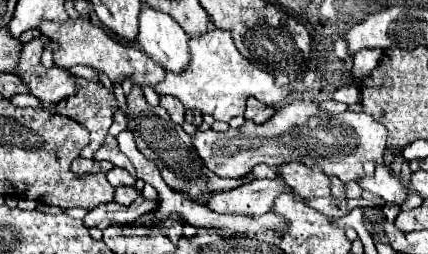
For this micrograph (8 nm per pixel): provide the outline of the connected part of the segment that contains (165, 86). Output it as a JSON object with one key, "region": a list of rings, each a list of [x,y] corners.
{"region":[[[209,28],[201,36],[191,36],[189,38],[189,50],[191,50],[191,60],[187,68],[181,74],[165,72],[165,80],[155,86],[155,92],[159,96],[175,96],[181,100],[185,108],[199,110],[201,114],[211,114],[215,120],[229,122],[235,116],[241,116],[245,110],[245,100],[249,96],[257,98],[259,102],[267,106],[277,106],[281,104],[289,94],[295,92],[291,84],[287,86],[277,86],[275,76],[261,70],[257,64],[249,62],[241,52],[235,48],[231,34],[227,30],[217,30]]]}

